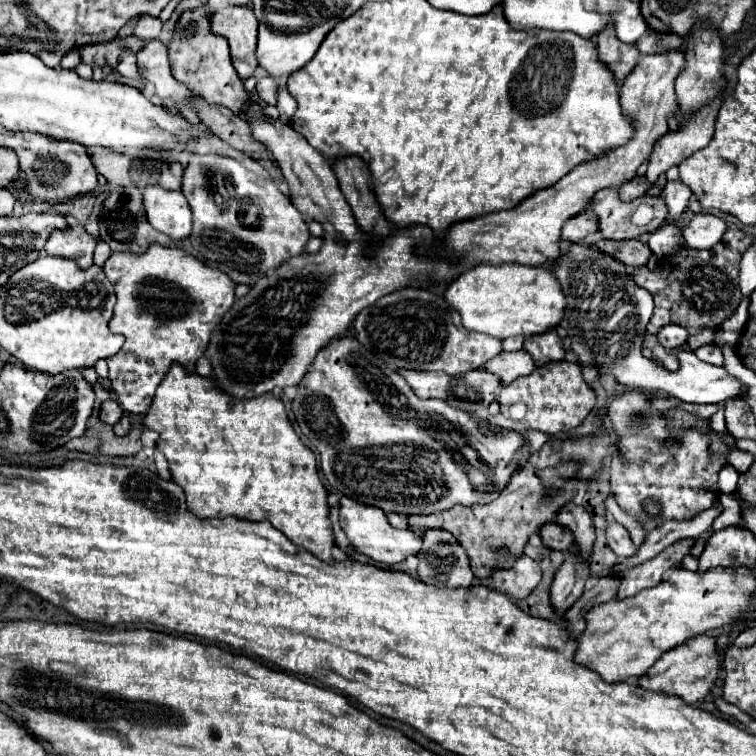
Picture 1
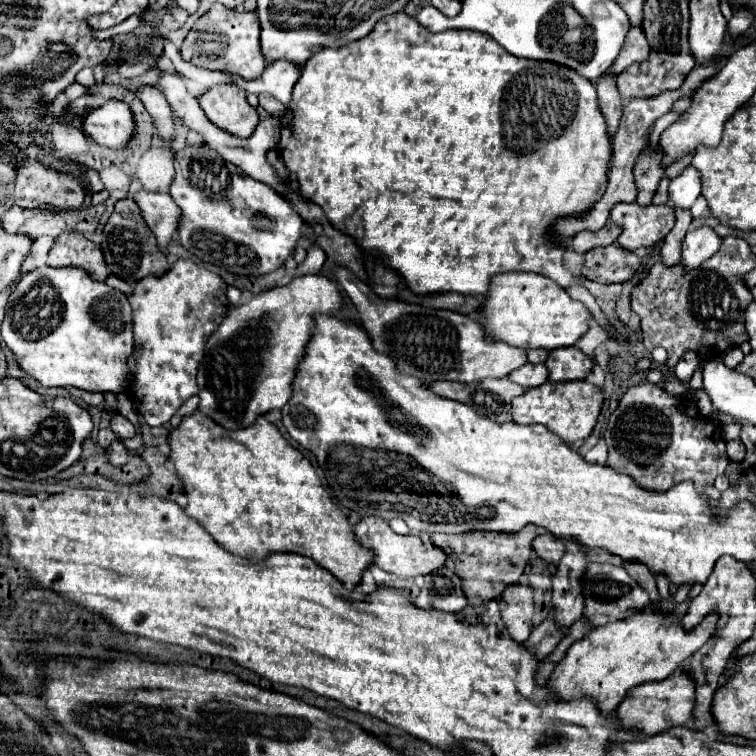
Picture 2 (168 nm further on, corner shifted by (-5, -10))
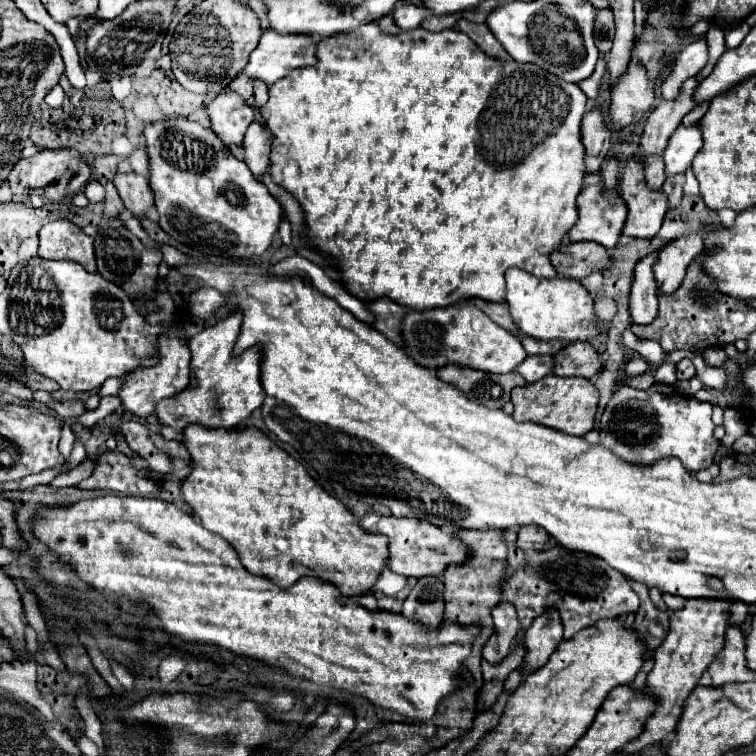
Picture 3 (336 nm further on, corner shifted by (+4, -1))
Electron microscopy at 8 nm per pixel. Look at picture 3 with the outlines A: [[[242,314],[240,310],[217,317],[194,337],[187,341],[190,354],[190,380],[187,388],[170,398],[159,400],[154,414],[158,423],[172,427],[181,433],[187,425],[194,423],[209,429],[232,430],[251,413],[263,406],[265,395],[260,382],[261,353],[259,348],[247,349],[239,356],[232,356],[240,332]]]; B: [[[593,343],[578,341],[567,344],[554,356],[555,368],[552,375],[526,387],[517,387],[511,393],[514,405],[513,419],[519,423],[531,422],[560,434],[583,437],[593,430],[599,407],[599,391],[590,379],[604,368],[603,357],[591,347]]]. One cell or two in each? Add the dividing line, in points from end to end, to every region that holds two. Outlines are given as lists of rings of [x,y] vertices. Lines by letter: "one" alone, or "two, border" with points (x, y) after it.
A: one
B: two, border (553, 374), (559, 376), (582, 376), (589, 379)

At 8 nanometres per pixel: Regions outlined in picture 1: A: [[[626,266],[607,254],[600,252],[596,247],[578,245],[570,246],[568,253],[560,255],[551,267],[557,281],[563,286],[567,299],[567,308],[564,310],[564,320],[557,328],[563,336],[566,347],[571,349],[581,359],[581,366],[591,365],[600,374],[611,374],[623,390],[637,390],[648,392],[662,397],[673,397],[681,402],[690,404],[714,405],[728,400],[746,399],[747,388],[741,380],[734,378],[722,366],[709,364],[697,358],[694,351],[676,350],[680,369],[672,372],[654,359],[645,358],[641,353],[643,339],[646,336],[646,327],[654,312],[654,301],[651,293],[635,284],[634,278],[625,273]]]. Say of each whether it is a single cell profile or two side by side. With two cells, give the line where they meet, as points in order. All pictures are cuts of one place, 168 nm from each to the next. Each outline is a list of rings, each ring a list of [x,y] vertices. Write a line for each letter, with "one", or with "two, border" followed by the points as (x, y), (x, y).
A: one

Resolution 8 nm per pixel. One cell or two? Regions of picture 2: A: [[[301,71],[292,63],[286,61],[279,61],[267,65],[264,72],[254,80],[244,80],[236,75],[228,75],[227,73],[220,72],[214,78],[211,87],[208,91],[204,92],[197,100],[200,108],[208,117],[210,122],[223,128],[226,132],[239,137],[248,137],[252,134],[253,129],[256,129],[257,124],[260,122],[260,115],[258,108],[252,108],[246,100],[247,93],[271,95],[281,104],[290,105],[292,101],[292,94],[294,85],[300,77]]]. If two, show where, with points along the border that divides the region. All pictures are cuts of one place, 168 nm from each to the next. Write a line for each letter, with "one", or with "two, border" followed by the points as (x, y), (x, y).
A: two, border (212, 84), (231, 80), (247, 92)

